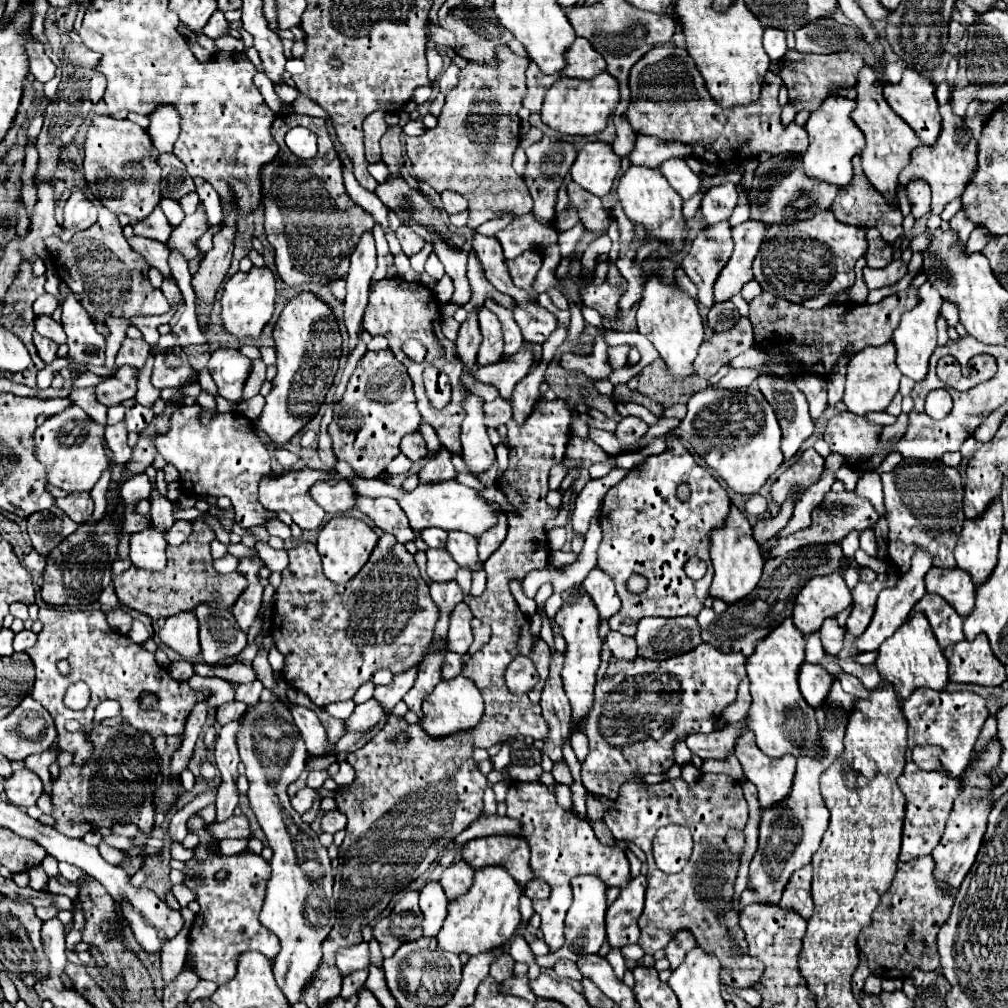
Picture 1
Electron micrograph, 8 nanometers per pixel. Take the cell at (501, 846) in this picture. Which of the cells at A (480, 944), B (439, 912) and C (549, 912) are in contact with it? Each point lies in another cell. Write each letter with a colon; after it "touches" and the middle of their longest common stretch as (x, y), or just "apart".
A: touches (506, 870)
B: apart
C: touches (529, 857)

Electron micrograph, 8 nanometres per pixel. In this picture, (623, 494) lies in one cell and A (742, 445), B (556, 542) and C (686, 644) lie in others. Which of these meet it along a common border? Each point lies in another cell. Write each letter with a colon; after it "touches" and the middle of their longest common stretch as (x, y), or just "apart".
A: touches (714, 473)
B: apart
C: touches (661, 616)

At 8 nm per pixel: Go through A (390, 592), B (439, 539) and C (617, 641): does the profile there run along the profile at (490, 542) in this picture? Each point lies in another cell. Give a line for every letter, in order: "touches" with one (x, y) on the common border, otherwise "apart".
A: apart
B: apart
C: apart

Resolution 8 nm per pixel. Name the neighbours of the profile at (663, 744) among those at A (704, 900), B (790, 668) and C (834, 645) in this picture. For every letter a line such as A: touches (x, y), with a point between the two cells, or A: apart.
A: touches (624, 783)
B: touches (745, 667)
C: apart

